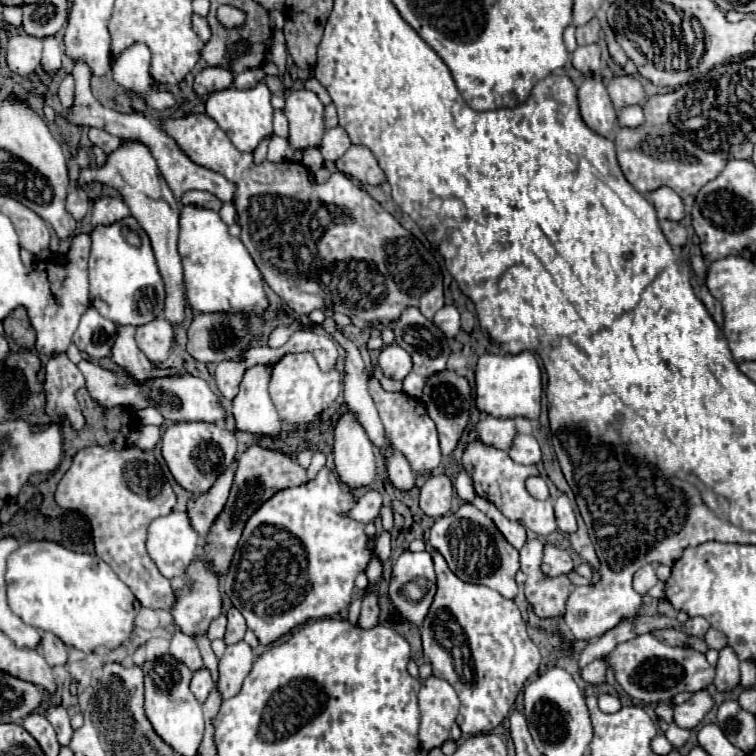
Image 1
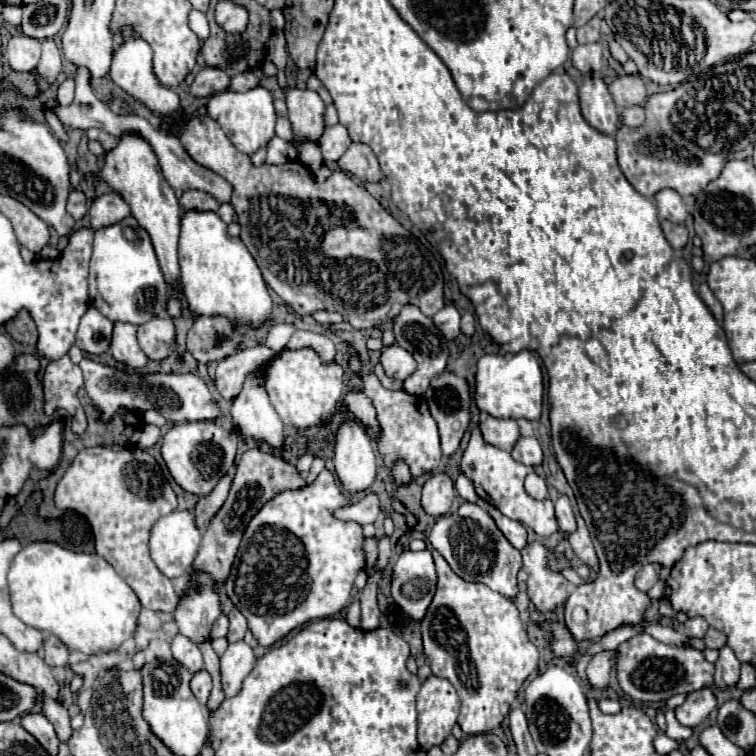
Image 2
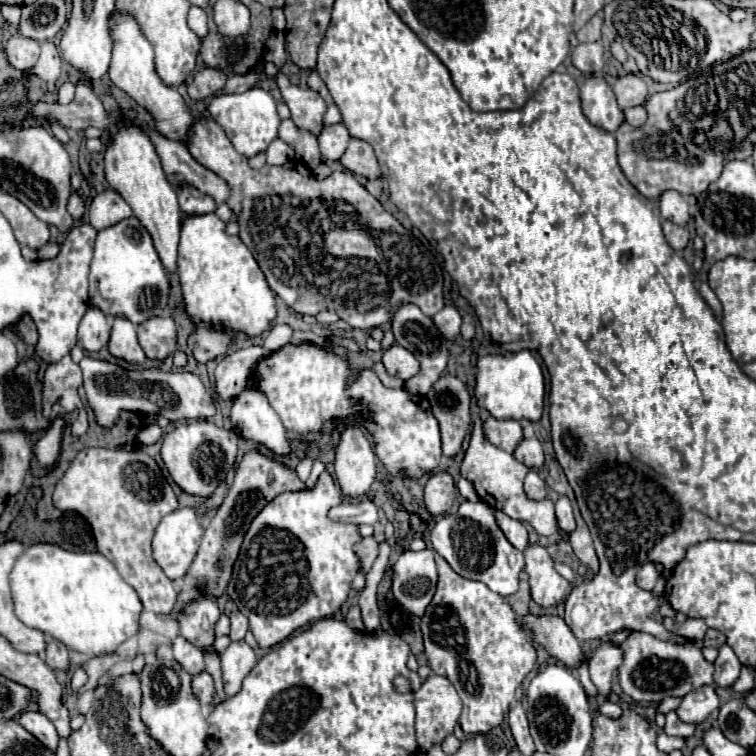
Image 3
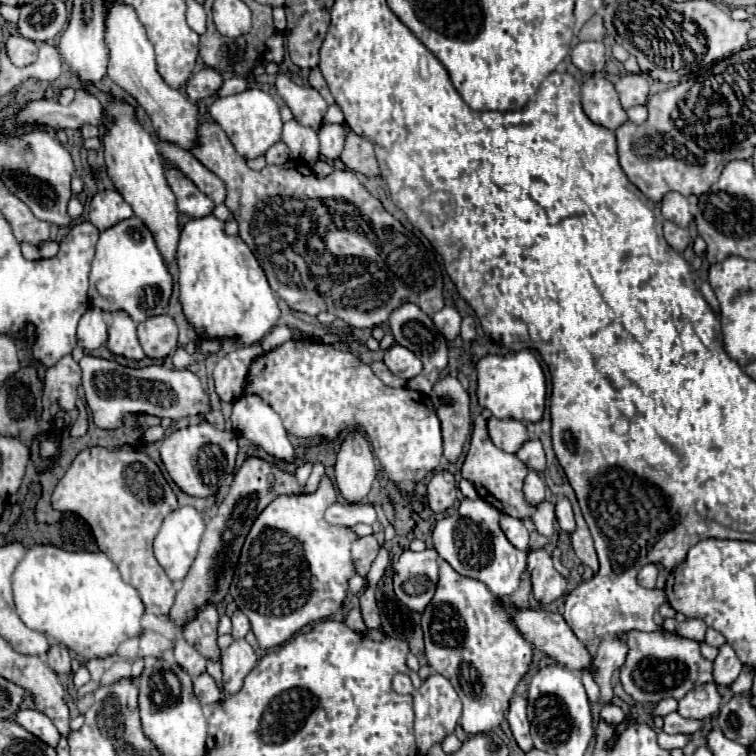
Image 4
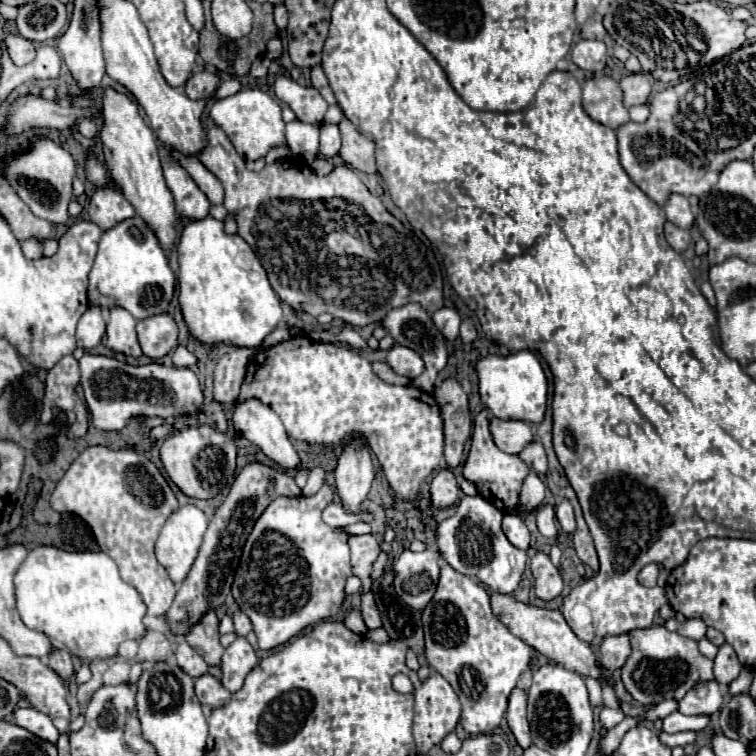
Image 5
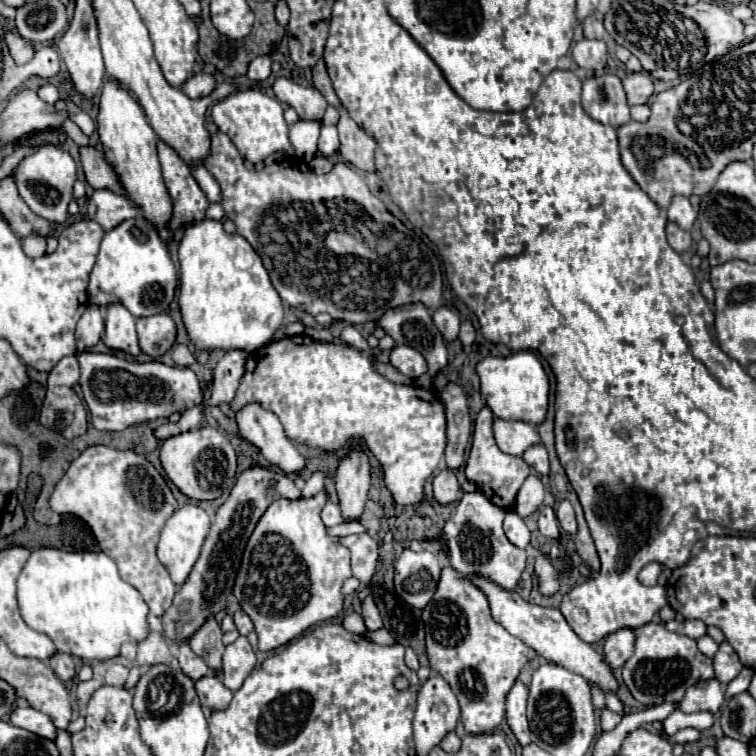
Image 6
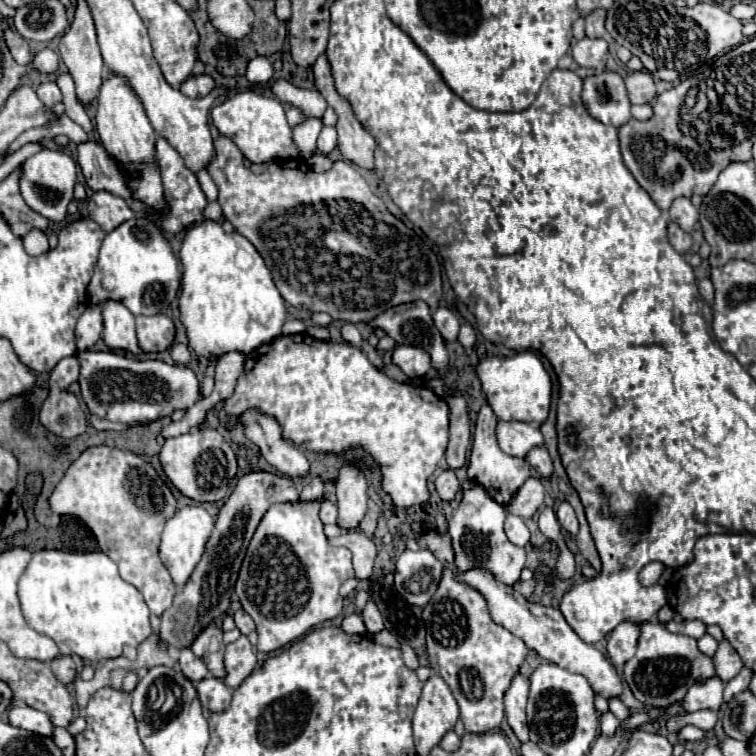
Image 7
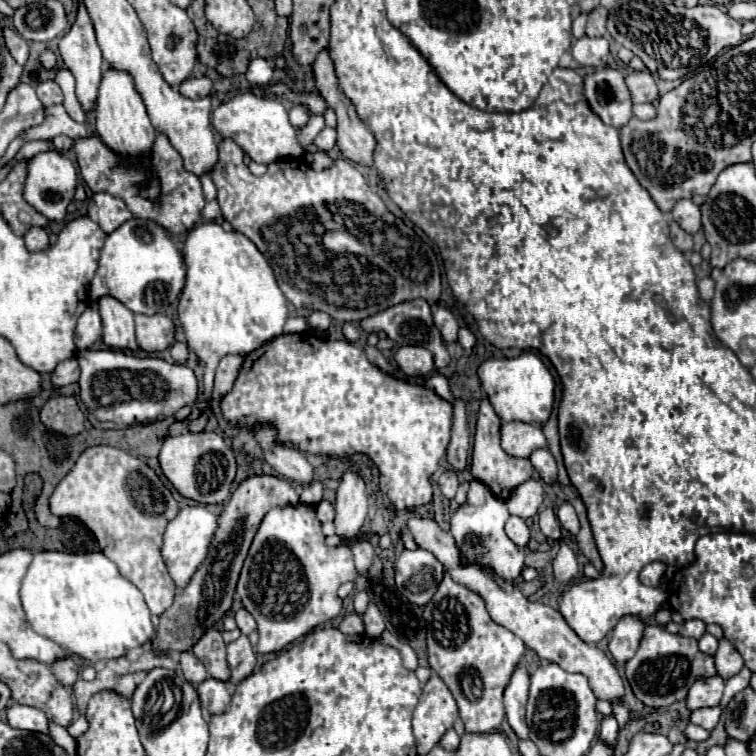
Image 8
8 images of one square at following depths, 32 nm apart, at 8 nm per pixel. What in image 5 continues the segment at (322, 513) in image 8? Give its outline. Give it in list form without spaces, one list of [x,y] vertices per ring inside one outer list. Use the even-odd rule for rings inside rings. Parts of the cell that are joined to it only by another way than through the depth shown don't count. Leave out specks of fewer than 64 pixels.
[[[332,502],[326,510],[324,510],[324,522],[330,526],[348,526],[348,524],[356,524],[356,522],[372,522],[374,514],[366,508],[358,510],[358,512],[348,512],[344,510],[344,506],[340,502]]]

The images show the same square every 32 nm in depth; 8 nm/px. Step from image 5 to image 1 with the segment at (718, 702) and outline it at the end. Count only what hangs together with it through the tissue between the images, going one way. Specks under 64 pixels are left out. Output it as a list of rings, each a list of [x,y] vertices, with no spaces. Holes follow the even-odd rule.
[[[700,690],[696,692],[688,702],[680,704],[680,706],[674,706],[674,722],[680,726],[680,728],[688,728],[692,730],[702,718],[704,714],[712,708],[712,698],[706,690]]]

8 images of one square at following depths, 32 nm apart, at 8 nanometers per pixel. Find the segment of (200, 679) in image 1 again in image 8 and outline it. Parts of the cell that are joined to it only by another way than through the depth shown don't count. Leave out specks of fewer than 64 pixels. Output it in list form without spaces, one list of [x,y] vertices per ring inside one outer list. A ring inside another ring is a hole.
[[[206,678],[204,682],[198,684],[198,696],[202,702],[202,710],[208,714],[220,714],[228,708],[230,698],[232,698],[232,688],[216,678]]]

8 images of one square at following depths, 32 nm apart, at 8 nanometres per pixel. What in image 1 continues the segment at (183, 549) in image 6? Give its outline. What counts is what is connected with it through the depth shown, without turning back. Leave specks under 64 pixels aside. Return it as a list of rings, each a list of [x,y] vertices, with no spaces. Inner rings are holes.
[[[174,510],[148,526],[148,554],[166,578],[184,574],[186,566],[198,554],[198,544],[200,536],[194,532],[184,512]]]

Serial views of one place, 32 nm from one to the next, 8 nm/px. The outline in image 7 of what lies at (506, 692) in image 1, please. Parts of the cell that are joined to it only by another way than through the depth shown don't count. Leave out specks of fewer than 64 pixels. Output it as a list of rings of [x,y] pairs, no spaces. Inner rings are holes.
[[[450,566],[444,568],[438,590],[432,596],[432,602],[426,604],[422,618],[426,624],[426,650],[428,650],[428,658],[430,658],[430,668],[436,670],[444,678],[444,682],[452,690],[454,698],[458,700],[460,718],[466,726],[466,732],[482,734],[482,732],[490,732],[490,730],[498,728],[500,722],[504,720],[504,694],[506,694],[508,686],[512,684],[512,678],[520,672],[520,666],[524,664],[524,660],[530,652],[528,646],[520,638],[512,636],[504,626],[496,624],[490,618],[484,596],[476,588],[468,586],[466,582],[456,580],[456,574]]]

